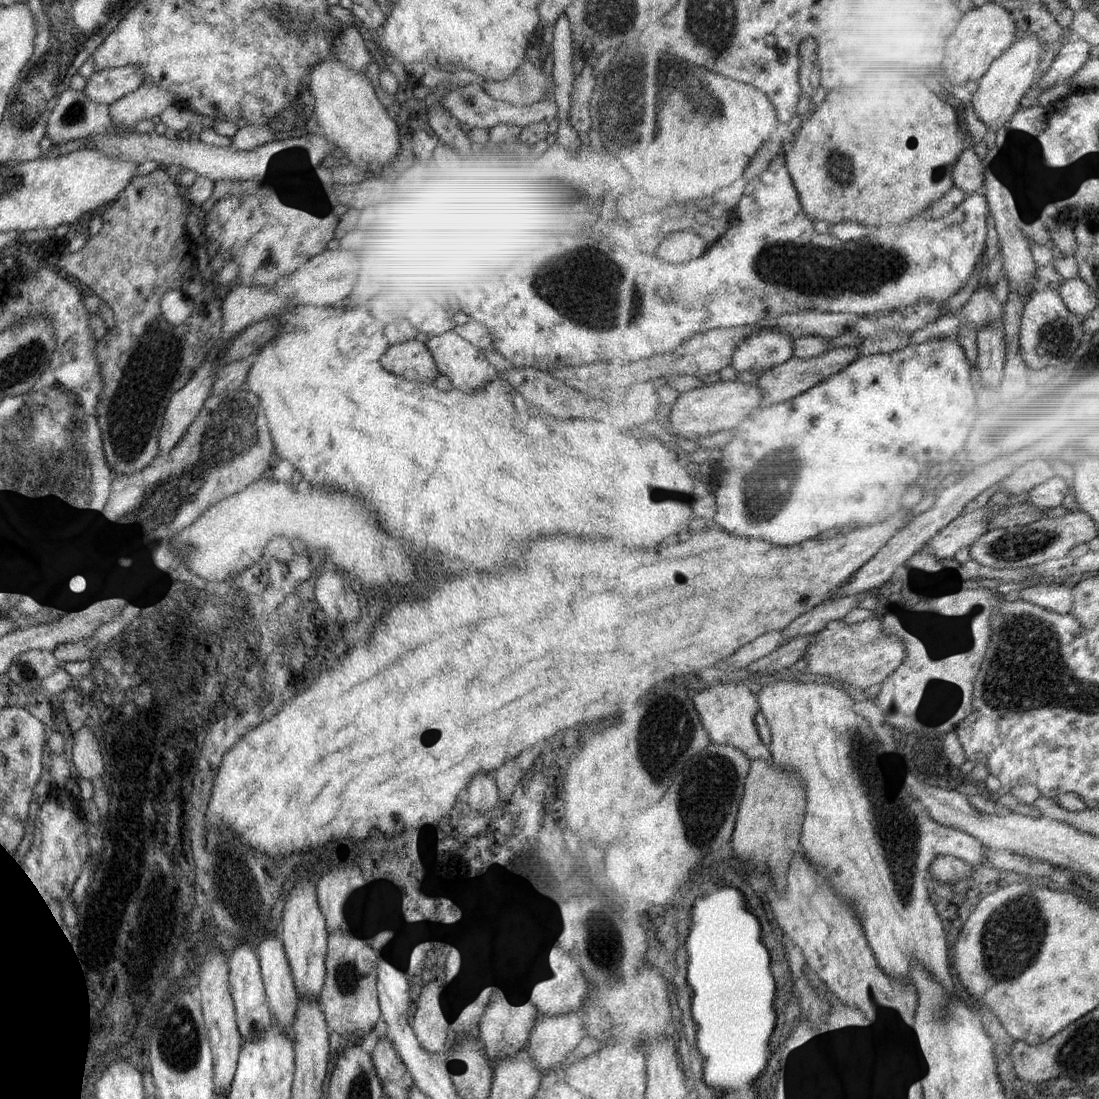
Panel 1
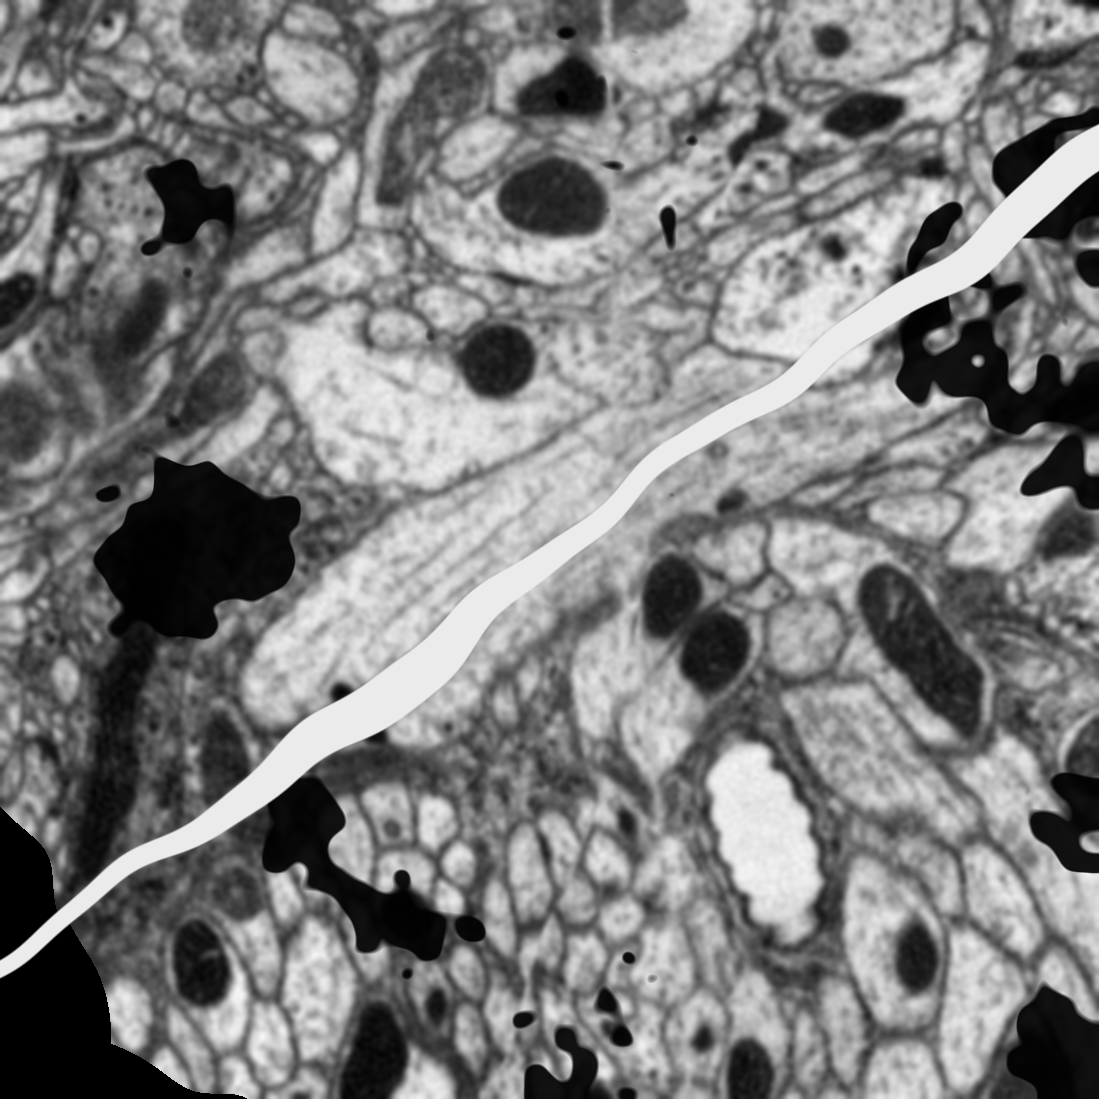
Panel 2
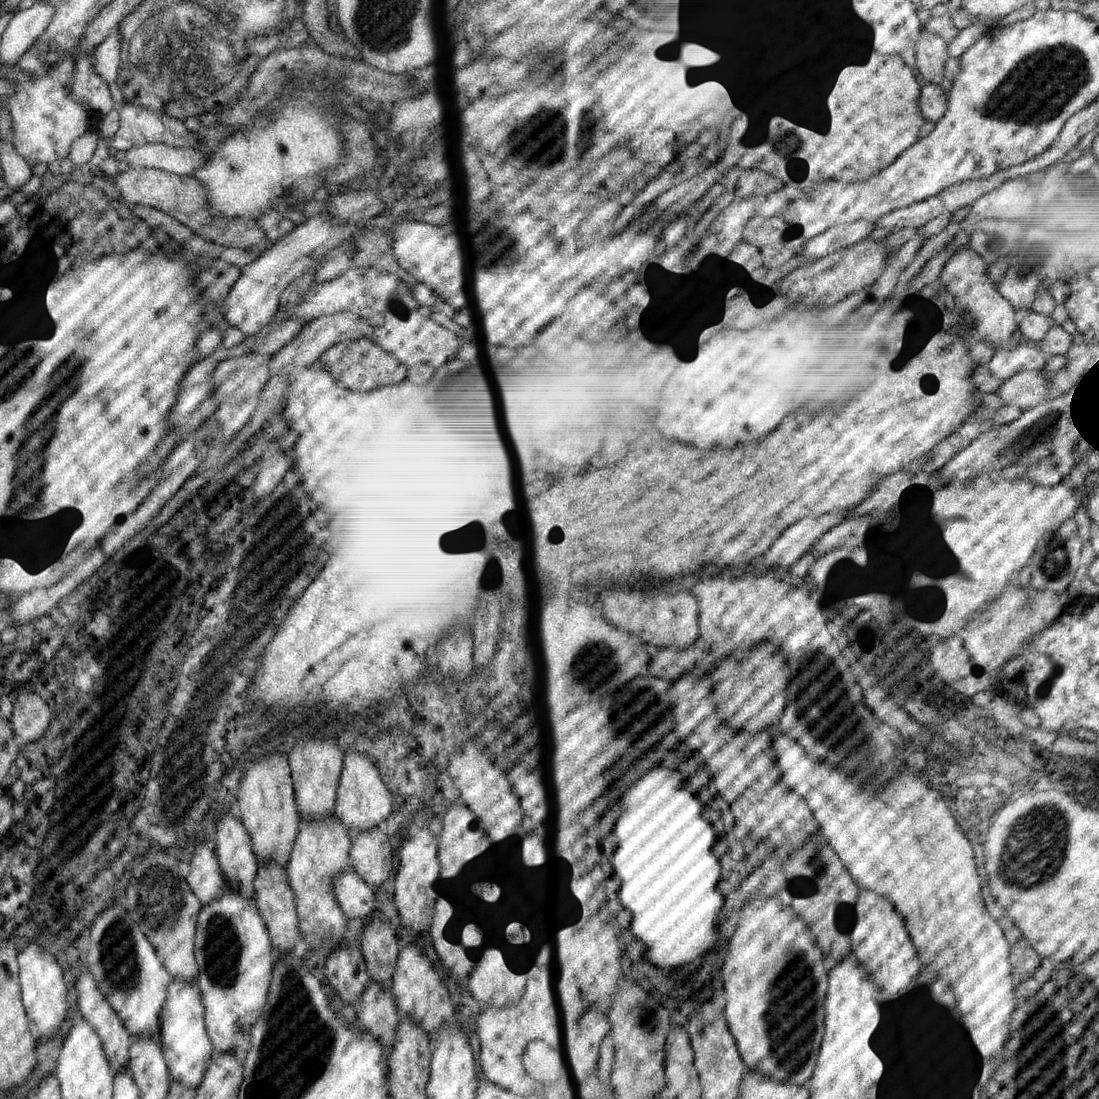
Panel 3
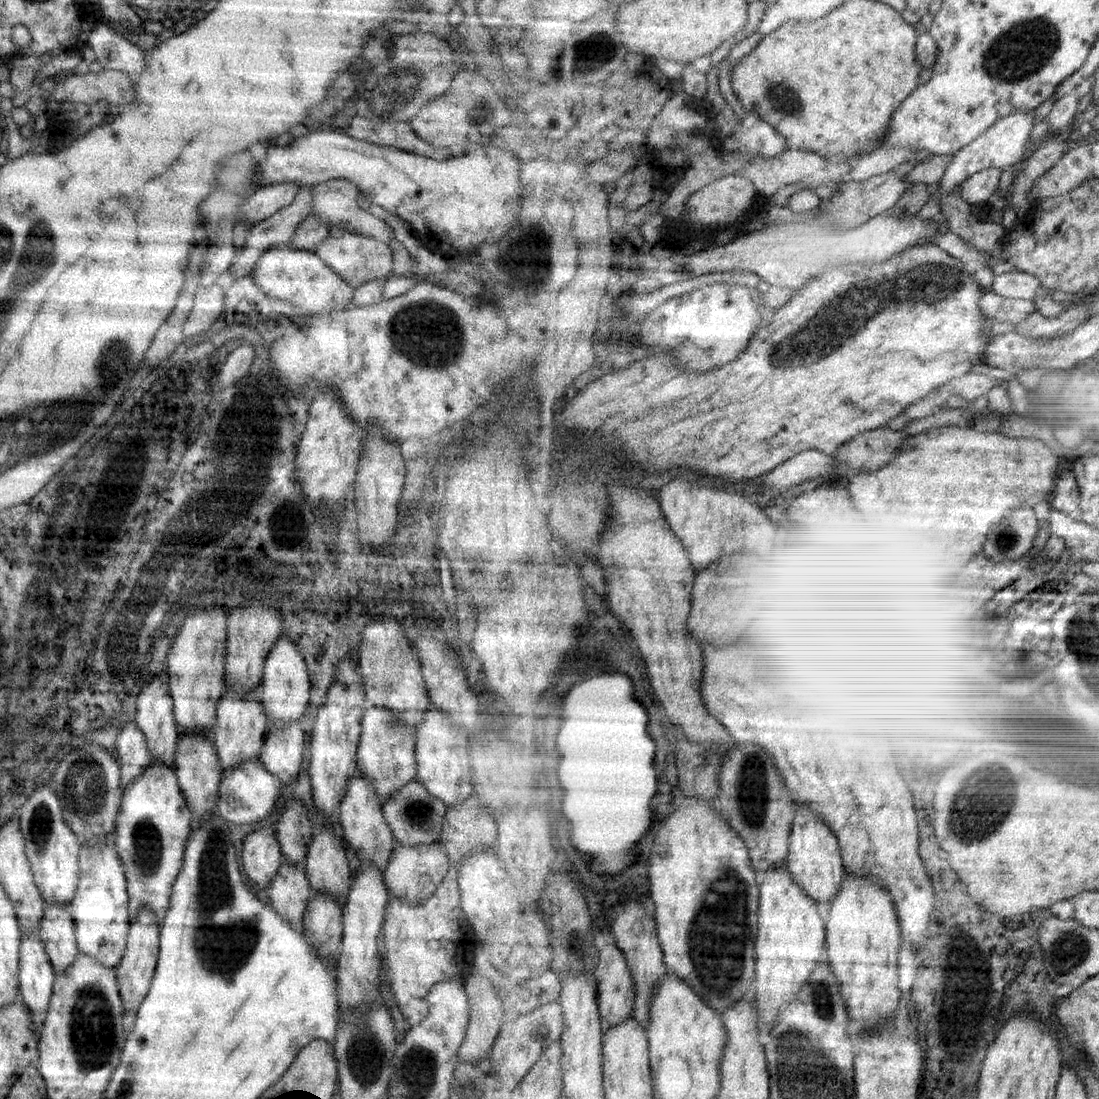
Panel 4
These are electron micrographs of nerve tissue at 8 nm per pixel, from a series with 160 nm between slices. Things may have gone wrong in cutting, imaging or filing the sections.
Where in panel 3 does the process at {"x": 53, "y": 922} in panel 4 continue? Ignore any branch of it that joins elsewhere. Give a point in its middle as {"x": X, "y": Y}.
{"x": 146, "y": 1063}

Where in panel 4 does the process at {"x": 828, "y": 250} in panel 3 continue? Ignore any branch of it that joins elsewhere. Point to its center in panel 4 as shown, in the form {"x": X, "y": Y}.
{"x": 884, "y": 160}

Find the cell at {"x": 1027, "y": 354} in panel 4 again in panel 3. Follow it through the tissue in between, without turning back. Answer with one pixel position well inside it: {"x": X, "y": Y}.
{"x": 1029, "y": 389}

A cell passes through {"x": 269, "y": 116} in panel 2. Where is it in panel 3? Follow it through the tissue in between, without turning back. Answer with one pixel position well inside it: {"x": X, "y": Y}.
{"x": 139, "y": 126}

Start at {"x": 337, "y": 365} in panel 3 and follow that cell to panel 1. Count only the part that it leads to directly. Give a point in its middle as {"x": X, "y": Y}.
{"x": 409, "y": 359}

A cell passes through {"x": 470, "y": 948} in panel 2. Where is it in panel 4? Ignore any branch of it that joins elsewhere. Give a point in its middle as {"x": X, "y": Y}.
{"x": 293, "y": 832}

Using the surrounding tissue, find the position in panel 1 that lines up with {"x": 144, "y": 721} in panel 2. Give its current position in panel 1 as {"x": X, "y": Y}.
{"x": 162, "y": 786}

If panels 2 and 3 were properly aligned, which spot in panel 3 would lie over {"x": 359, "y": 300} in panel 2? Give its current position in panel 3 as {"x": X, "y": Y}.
{"x": 336, "y": 335}

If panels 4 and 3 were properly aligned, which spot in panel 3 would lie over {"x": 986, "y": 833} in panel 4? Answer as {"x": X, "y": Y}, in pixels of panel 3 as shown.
{"x": 1046, "y": 872}

